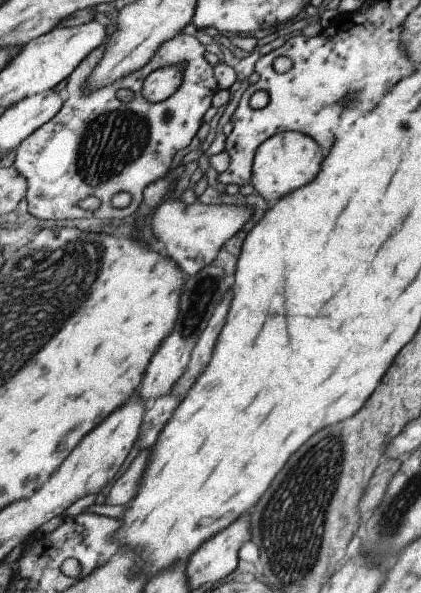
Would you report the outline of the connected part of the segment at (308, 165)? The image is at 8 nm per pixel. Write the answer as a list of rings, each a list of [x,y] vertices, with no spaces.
[[[290,130],[277,133],[265,139],[254,152],[251,163],[250,181],[253,191],[260,194],[263,200],[272,197],[282,197],[292,189],[308,183],[320,169],[322,151],[318,144],[306,134]]]

